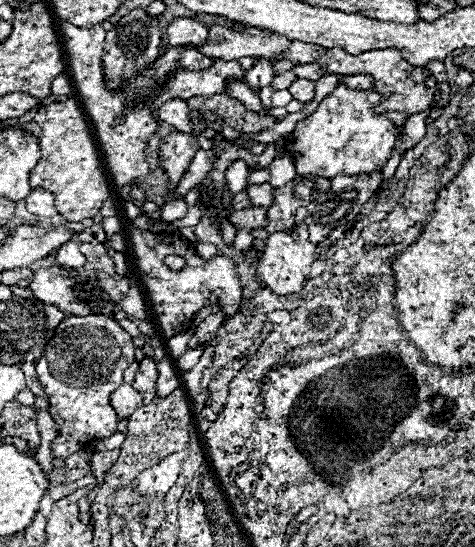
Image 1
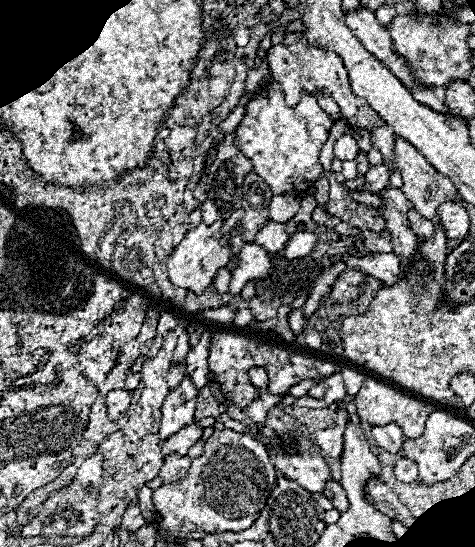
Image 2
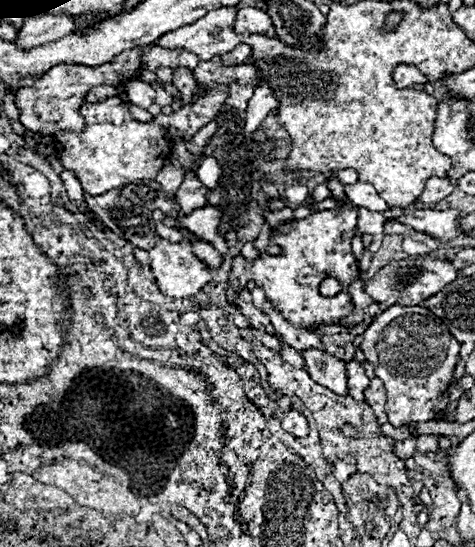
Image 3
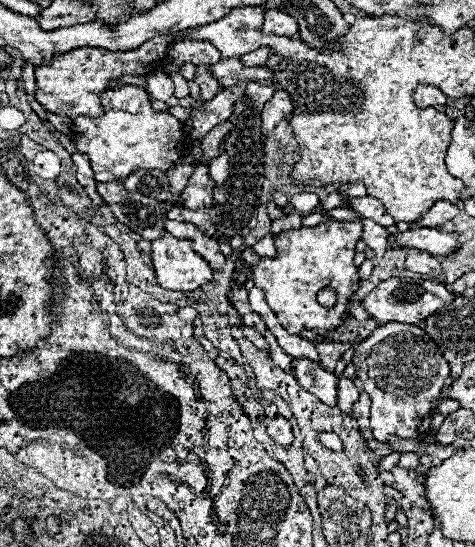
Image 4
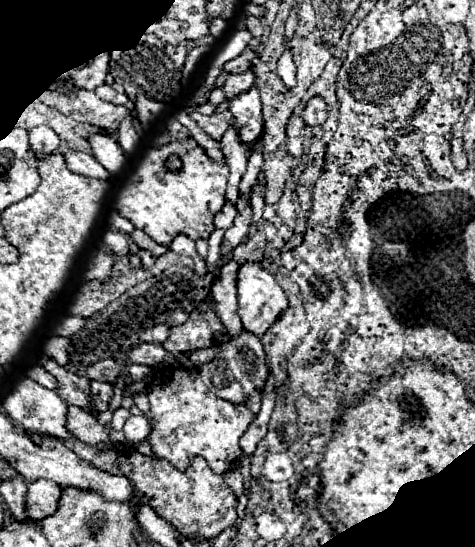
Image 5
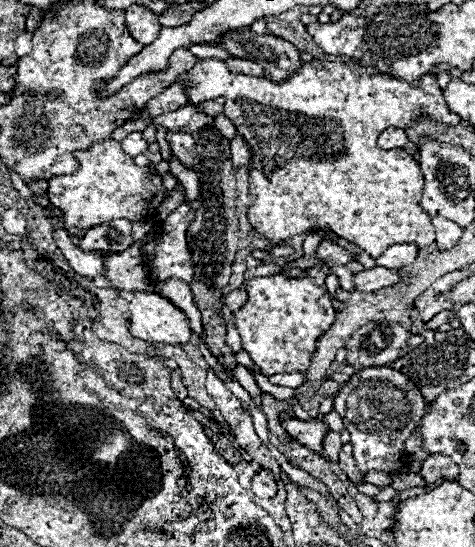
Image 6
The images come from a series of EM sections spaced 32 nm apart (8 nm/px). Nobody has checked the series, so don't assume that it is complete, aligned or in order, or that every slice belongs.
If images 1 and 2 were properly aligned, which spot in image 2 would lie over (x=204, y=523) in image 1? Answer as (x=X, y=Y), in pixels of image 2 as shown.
(x=28, y=462)

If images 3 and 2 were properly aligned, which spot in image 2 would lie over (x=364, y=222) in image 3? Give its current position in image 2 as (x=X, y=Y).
(x=330, y=381)

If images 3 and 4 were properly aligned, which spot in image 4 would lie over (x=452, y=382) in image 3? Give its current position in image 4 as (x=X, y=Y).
(x=440, y=404)

